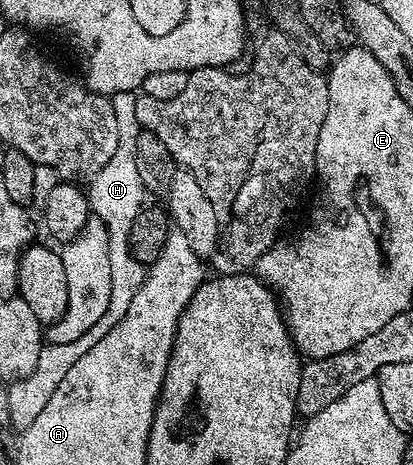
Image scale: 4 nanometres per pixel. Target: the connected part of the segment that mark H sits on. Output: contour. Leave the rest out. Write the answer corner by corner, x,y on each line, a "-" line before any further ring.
134,91
115,93
110,97
117,119
117,149
113,152
113,159
109,160
109,163
105,164
99,173
92,175
87,184
92,213
103,219
108,230
109,261
112,272
112,299
109,302
108,312
94,326
93,332
96,337
106,335
117,320
124,318
125,313
129,310
129,305
133,302
133,296
140,290
138,286
135,286
135,274
139,274
139,280
143,283
147,273
144,263
137,261
132,256
128,244
133,221
143,209
147,198
146,190
141,182
141,175
137,169
137,136
142,130
142,126
137,120
137,98
138,95

